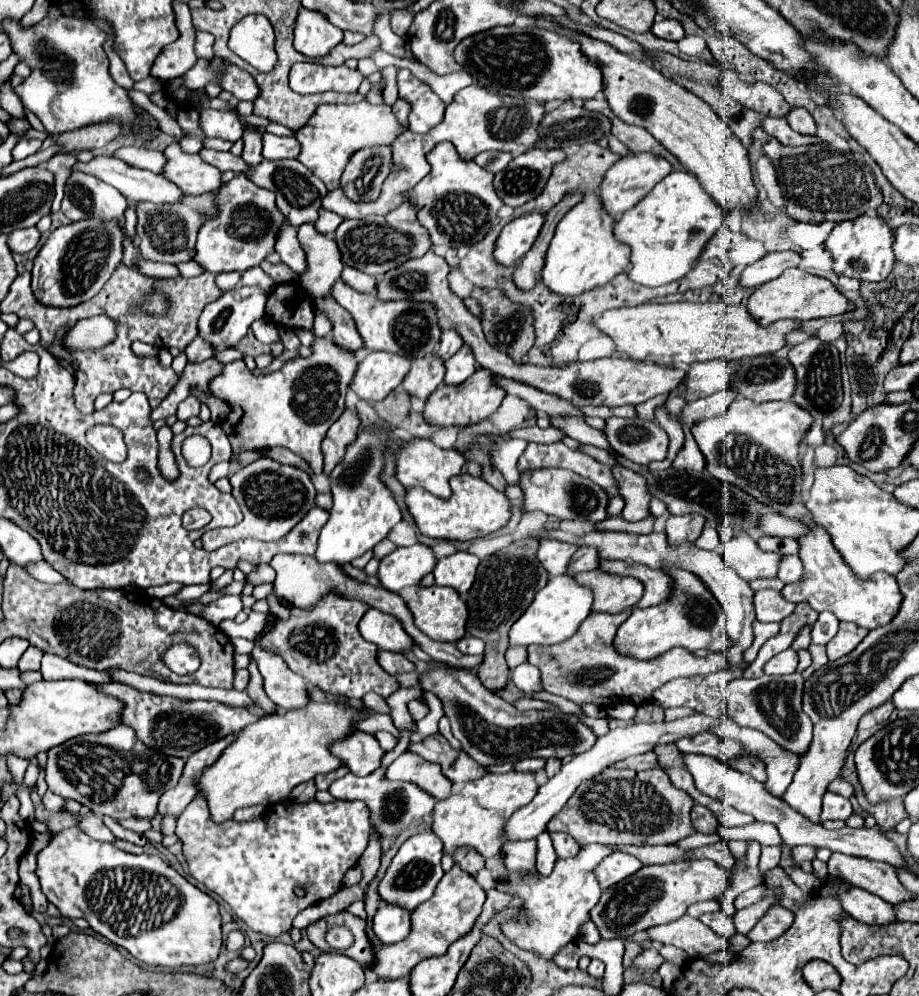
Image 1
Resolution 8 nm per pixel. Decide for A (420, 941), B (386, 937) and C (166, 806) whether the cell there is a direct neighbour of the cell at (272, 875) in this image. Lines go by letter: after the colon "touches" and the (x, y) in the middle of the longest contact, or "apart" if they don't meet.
A: apart
B: apart
C: touches (188, 804)

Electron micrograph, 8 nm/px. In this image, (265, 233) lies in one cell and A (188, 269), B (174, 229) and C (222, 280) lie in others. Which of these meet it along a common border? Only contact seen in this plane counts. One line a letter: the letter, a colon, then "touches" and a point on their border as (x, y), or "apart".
A: touches (198, 263)
B: touches (204, 222)
C: touches (229, 271)

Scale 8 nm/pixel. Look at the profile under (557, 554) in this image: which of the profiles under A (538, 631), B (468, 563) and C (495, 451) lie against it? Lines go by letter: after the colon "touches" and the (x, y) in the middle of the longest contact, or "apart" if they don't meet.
A: touches (557, 575)
B: apart
C: apart

